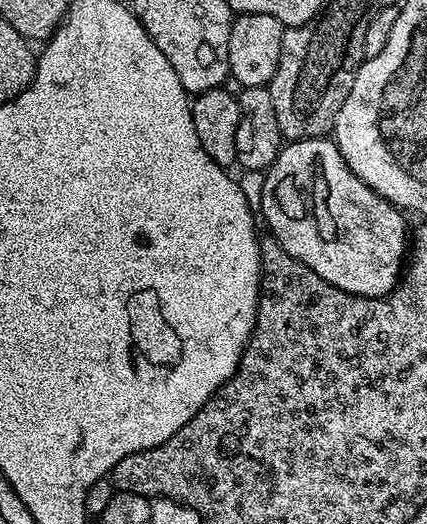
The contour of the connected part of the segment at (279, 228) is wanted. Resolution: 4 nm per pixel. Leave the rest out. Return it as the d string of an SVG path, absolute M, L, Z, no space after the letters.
M334 138L297 139L279 148L279 153L263 175L261 219L267 222L270 238L275 239L301 265L313 269L317 277L337 289L366 299L380 299L395 290L409 255L409 227L404 212L383 199L361 177L349 169Z

